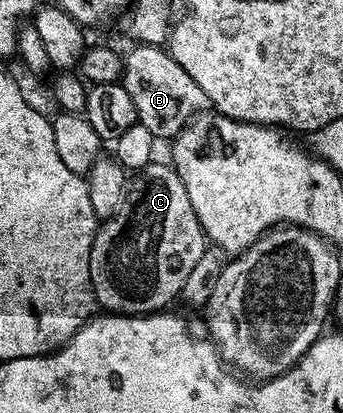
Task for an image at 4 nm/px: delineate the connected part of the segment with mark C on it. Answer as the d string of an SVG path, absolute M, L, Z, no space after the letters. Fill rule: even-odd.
M170 164L146 165L138 170L136 177L139 178L136 181L134 178L128 184L119 210L96 228L89 251L91 289L95 293L96 302L102 308L104 305L107 313L142 315L166 310L170 306L167 304L182 294L185 279L192 274L193 267L200 262L202 253L209 246L207 235L193 211L193 203L189 203L185 183L181 183Z

